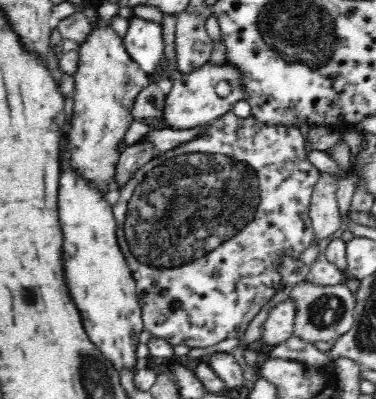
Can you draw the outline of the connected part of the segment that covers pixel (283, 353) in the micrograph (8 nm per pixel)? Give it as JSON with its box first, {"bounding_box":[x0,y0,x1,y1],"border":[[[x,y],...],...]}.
{"bounding_box":[266,335,329,366],"border":[[[295,335],[287,339],[287,341],[273,347],[269,351],[266,360],[269,358],[288,359],[301,362],[303,364],[317,366],[329,363],[328,352],[319,350],[319,348],[315,346],[314,342],[305,341]]]}

